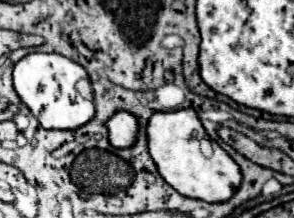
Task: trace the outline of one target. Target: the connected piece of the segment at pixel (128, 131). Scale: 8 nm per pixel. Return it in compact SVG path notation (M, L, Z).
M116 112L108 122L108 140L114 148L130 148L138 138L138 120L130 112Z

